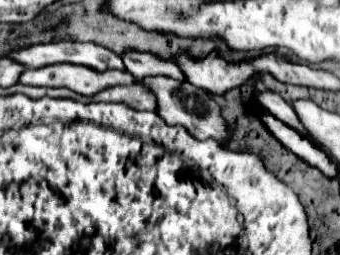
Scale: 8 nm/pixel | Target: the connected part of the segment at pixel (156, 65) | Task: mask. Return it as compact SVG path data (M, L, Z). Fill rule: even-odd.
M125 50L121 54L123 64L127 72L131 72L135 78L145 78L145 76L169 76L175 80L183 82L183 72L177 68L175 62L163 60L157 54L151 52L137 52L137 50Z

